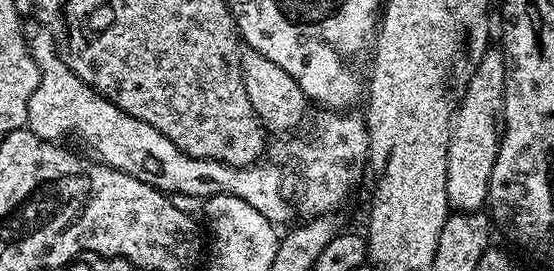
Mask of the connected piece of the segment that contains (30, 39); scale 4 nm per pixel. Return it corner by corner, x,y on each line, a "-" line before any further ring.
30,21
25,24
26,42
30,44
30,56
36,61
40,69
40,81
28,101
28,117
26,127
36,137
51,141
66,141
69,135
75,135
82,143
87,143
93,154
103,163
107,163
112,169
120,173
128,173
128,177
136,177
136,181
144,181
149,187
155,187
157,191
176,194
186,194
205,201
212,195
232,194
242,201
248,202
253,209
262,213
272,224
289,224
290,211
292,215
292,203
284,190
284,175
267,161
259,161
253,167
233,167
227,163
221,163
215,159
197,159
191,155
186,155
179,147
172,145
160,129
152,129
148,121
140,121
124,109
120,109
110,99
105,99
98,90
90,87
78,74
71,69
69,62
65,58
58,56
58,47
54,44
56,35
41,24

